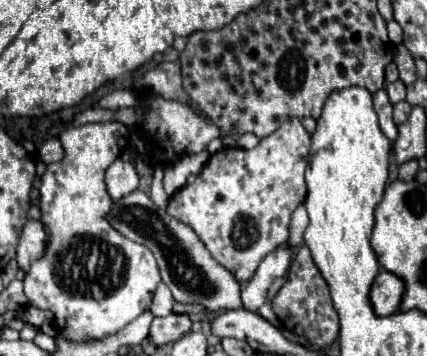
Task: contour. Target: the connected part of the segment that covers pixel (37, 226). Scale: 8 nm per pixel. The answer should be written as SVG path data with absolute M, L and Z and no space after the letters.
M28 220L18 236L18 250L16 250L16 260L18 266L28 272L28 266L32 260L40 258L44 254L44 244L46 244L46 232L38 220Z

